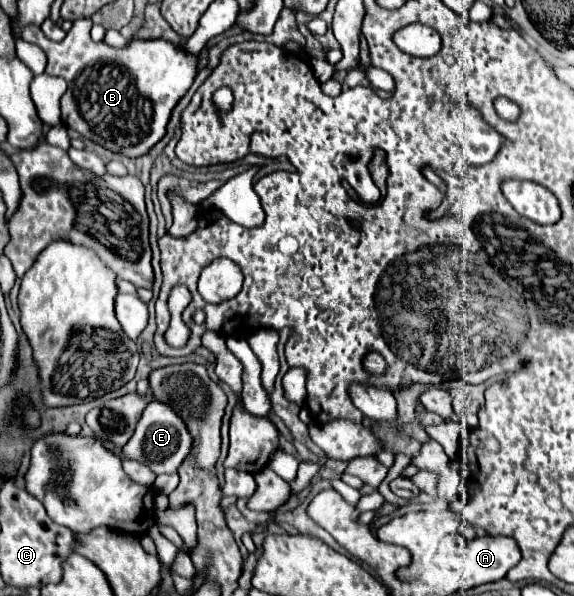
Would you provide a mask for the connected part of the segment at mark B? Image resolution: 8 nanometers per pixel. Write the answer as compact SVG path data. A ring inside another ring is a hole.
M76 20L64 42L52 42L44 36L40 26L20 26L20 36L26 42L38 44L46 56L46 74L60 76L68 82L68 90L62 96L62 122L74 128L84 138L130 158L144 156L164 134L170 120L170 112L176 102L188 92L198 74L198 54L190 54L184 46L176 46L168 40L138 40L132 38L124 48L108 46L106 42L94 42L90 38L90 20Z

